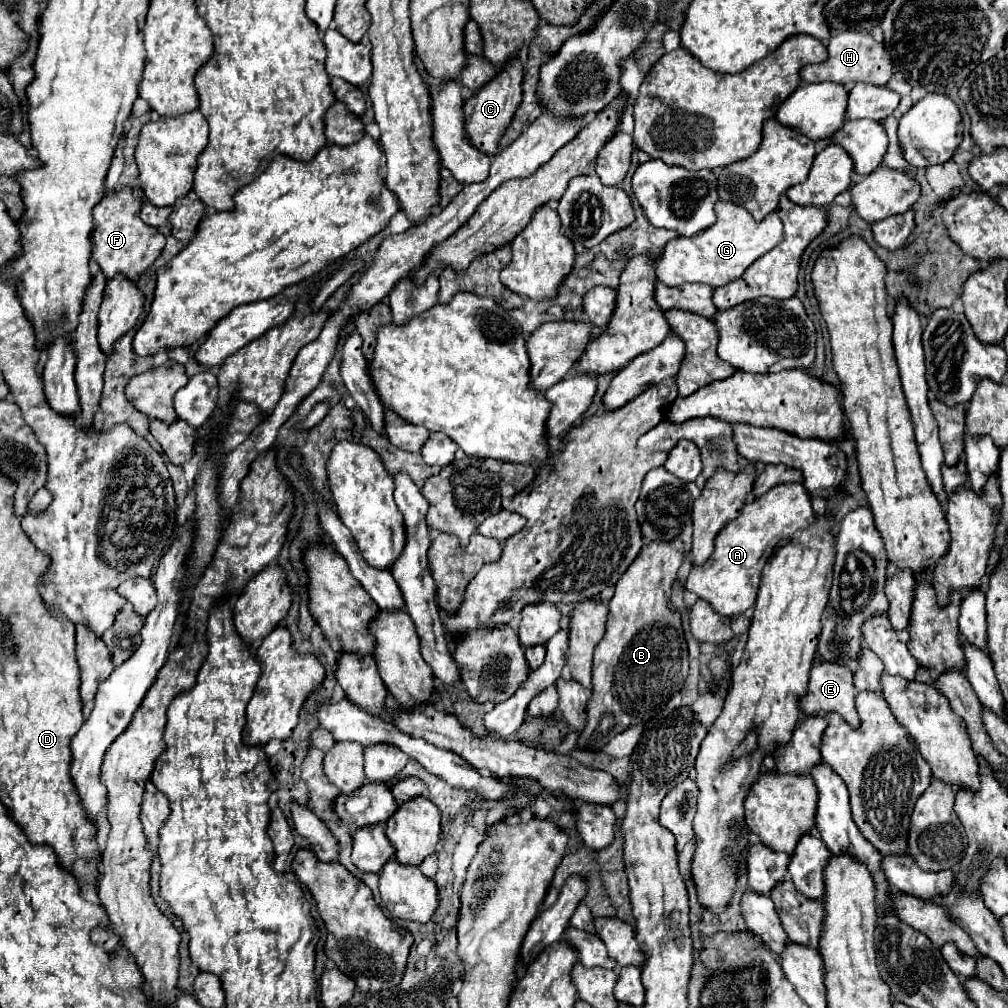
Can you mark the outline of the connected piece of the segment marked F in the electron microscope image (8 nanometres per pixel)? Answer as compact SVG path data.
M119 187L111 193L105 193L105 197L93 209L93 259L99 263L107 279L117 273L125 273L131 281L137 281L139 275L153 265L165 247L165 237L159 233L159 229L145 225L139 219L141 207L143 201L133 197L133 187Z

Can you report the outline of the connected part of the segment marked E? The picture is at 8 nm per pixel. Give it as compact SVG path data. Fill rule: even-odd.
M819 661L813 663L809 691L801 699L801 711L805 715L825 715L837 711L851 727L859 727L855 695L853 671L849 667Z

